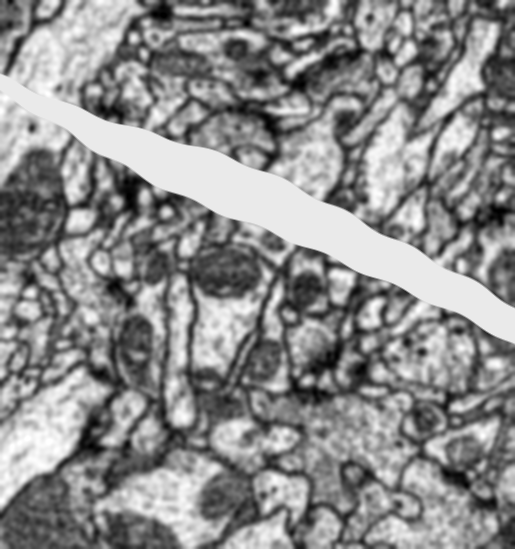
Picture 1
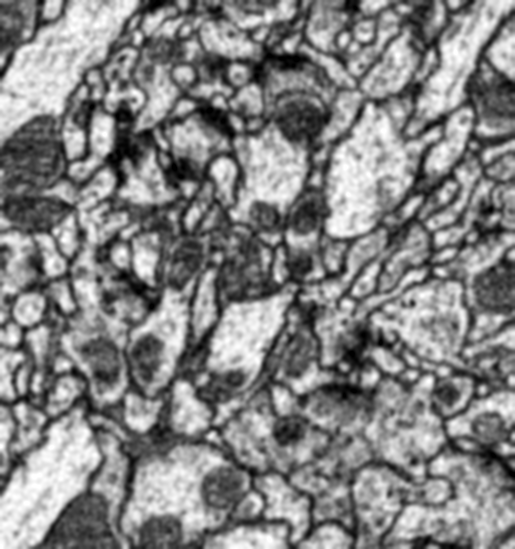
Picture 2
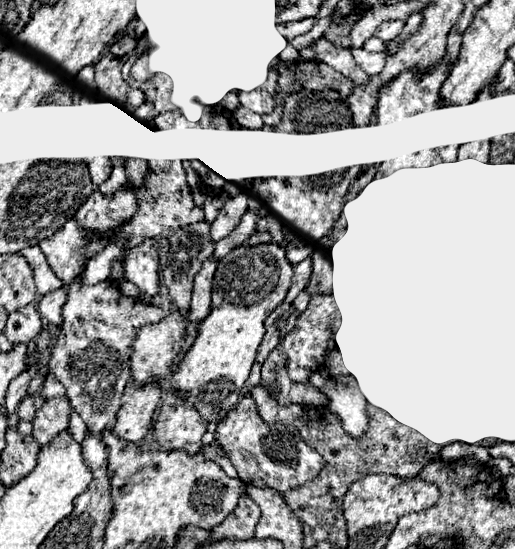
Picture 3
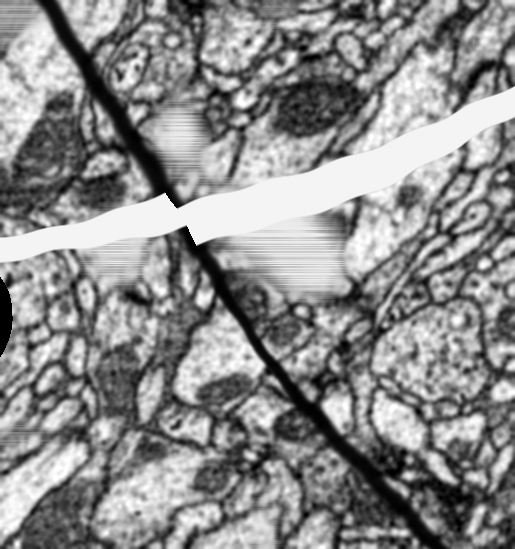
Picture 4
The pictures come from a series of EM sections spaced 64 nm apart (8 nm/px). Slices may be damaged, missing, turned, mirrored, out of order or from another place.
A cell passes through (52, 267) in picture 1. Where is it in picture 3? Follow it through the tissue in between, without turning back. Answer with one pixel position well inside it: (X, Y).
(67, 247)

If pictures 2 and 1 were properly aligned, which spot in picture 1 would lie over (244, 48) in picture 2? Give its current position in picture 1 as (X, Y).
(289, 57)

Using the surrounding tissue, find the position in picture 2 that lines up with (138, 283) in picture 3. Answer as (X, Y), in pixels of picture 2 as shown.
(140, 276)

